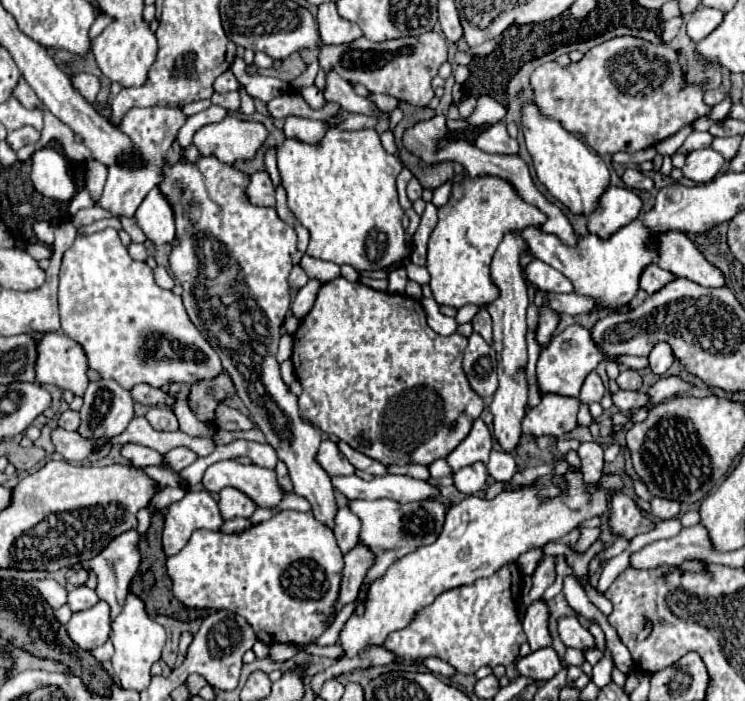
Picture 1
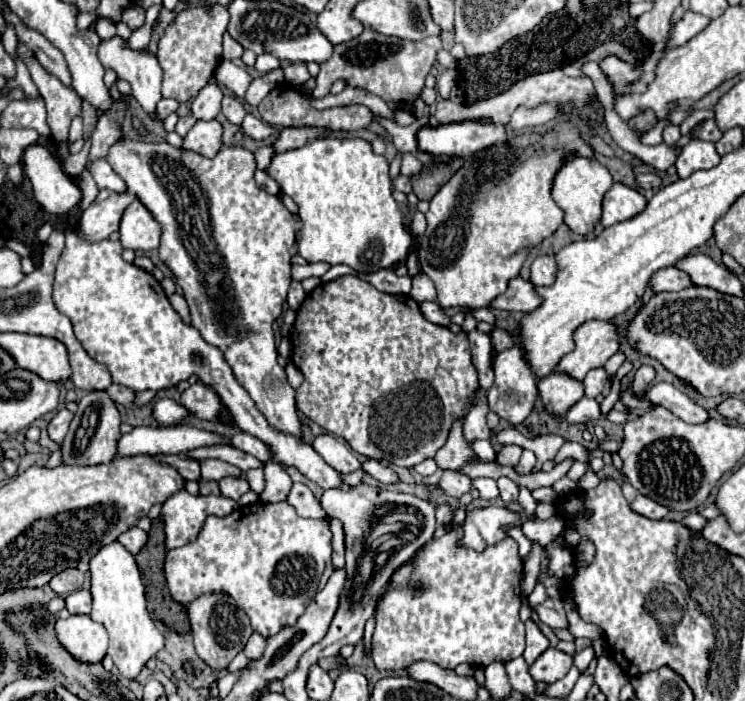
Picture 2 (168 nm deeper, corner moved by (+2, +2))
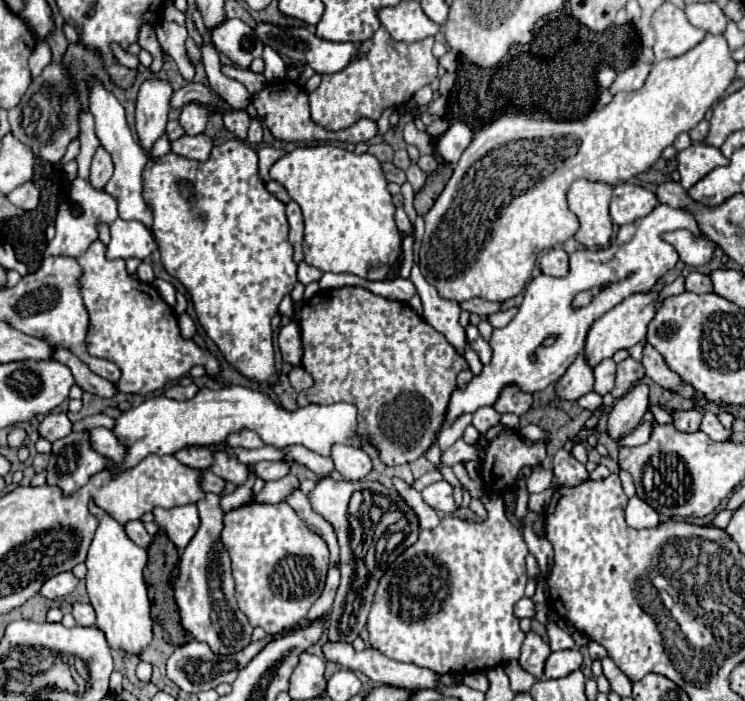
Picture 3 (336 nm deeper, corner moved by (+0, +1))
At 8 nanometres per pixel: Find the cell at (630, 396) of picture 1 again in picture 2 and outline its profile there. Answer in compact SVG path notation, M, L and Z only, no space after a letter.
M665 382L649 386L639 396L639 400L649 400L653 406L663 406L689 424L699 424L709 418L709 414L701 406L697 406L689 396L685 396L675 386L665 384Z

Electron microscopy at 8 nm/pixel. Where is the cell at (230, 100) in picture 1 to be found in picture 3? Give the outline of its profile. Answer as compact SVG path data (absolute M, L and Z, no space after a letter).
M229 111L223 115L223 121L225 121L225 127L241 141L247 139L247 129L249 129L249 115L247 111Z

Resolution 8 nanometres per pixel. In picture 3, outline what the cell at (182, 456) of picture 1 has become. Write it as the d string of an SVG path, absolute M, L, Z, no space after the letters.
M259 461L255 465L255 473L263 481L281 479L281 477L285 477L289 473L289 469L291 469L289 461Z

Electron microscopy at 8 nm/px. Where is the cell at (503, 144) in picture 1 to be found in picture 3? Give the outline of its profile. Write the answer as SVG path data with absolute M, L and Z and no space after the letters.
M453 123L439 139L437 139L437 153L443 157L443 161L455 165L461 157L461 153L467 149L467 145L473 139L473 131L465 123Z

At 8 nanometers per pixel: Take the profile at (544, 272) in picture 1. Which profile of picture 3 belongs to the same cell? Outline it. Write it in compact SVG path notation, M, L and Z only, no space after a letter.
M549 249L541 257L541 271L551 277L565 277L569 273L569 255L563 249Z

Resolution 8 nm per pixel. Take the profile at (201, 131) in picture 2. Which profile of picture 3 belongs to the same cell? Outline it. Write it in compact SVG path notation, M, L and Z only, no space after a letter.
M203 133L195 135L195 137L183 135L181 139L177 139L177 141L171 143L171 151L175 155L181 155L185 159L195 159L195 161L207 161L211 149L213 149L213 143Z

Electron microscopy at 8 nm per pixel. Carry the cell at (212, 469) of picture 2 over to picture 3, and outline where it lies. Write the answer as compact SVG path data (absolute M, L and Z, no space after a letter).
M195 445L177 451L175 457L177 457L183 465L193 467L193 469L209 469L211 463L213 463L211 451L209 451L207 447L195 447Z

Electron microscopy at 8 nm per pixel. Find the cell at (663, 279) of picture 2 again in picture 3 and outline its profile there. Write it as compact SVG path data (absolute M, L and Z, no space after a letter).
M689 273L687 281L685 281L685 289L687 291L695 291L695 293L711 293L713 285L711 285L711 277L703 275L703 273Z

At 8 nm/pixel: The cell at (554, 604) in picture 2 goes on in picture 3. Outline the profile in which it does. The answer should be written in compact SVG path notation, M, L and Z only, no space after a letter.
M523 597L523 599L519 599L519 601L515 603L513 613L515 613L515 617L519 617L519 619L523 619L523 617L533 617L533 615L535 615L535 603L533 603L529 597Z

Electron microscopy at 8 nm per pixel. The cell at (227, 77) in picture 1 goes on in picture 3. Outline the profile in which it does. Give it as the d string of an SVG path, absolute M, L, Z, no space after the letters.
M189 103L189 105L183 107L179 123L181 123L181 127L187 135L199 135L199 133L205 131L207 117L209 117L209 109L205 105Z

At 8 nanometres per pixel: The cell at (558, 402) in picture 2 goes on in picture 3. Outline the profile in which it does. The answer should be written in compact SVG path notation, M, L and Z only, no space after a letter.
M579 355L565 371L565 375L557 381L557 395L561 399L575 401L585 393L593 391L593 383L595 383L593 367L587 363L585 355Z

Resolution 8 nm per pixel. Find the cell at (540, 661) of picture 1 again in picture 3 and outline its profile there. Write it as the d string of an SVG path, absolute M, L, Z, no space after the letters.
M565 649L565 651L555 651L549 655L547 663L545 663L545 677L547 679L559 679L565 677L573 671L577 671L583 663L581 651L579 649Z

